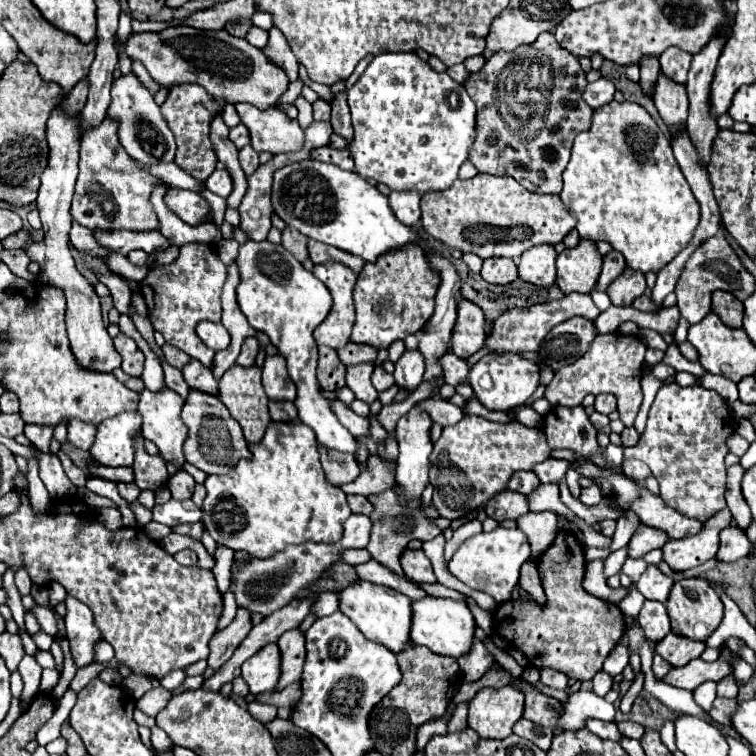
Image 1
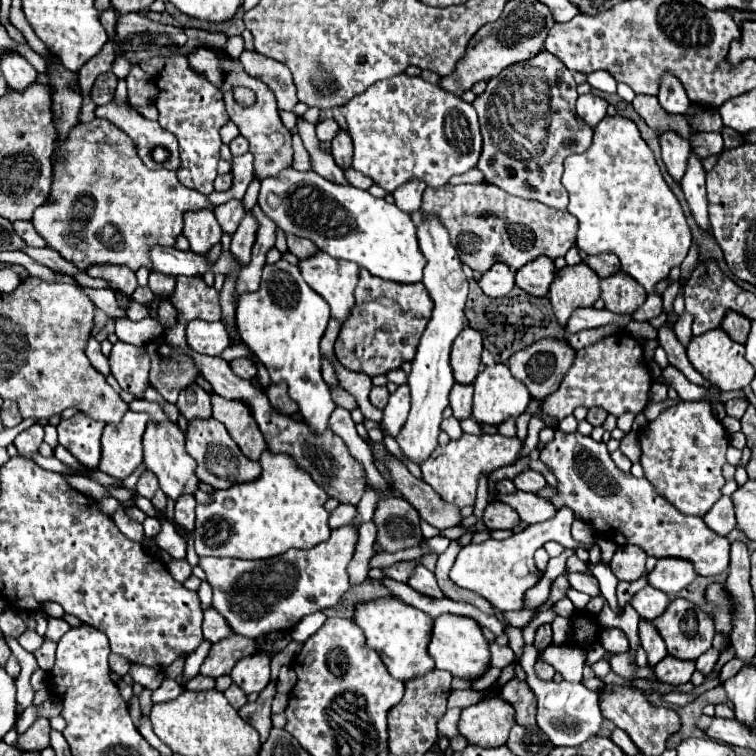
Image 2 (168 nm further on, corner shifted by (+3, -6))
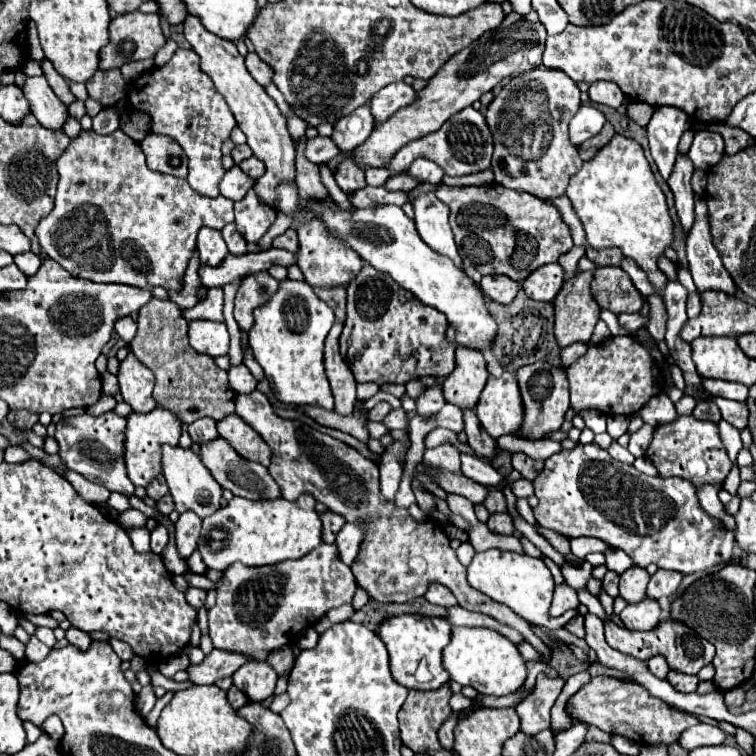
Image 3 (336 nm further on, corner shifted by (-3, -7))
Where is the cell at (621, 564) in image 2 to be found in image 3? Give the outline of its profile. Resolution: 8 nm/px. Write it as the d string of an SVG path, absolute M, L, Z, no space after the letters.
M631 566L621 574L619 596L623 596L629 604L641 602L645 598L645 588L649 584L649 574L641 566Z

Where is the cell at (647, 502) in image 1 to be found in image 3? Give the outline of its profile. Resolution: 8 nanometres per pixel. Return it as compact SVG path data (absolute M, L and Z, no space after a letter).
M579 442L573 450L561 450L547 458L533 484L539 498L533 514L543 528L567 538L595 536L611 548L627 552L643 568L653 562L659 568L691 574L723 568L735 556L733 532L703 512L695 488L687 480L645 476L633 466L613 460L595 442Z

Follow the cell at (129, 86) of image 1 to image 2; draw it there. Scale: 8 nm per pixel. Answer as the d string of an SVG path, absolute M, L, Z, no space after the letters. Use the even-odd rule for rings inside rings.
M107 103L101 107L95 107L95 115L101 119L107 119L111 123L115 123L119 129L123 129L135 143L137 153L141 155L141 161L149 167L149 169L171 169L177 171L181 159L179 159L179 145L177 145L177 137L169 131L165 131L157 121L149 121L143 119L129 103L123 105L115 105L115 103ZM155 147L165 147L169 151L169 159L163 163L153 161L151 153Z

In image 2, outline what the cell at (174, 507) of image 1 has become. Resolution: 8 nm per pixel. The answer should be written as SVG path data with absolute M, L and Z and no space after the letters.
M147 517L145 521L143 521L143 533L145 533L145 537L155 537L157 533L161 531L161 523L159 523L159 519L155 519L155 517Z

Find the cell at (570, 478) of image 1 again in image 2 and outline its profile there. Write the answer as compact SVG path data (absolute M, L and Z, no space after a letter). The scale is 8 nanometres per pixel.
M563 507L561 511L557 511L557 515L553 519L537 523L537 525L529 525L521 533L517 533L505 541L487 539L479 545L469 543L459 551L449 577L459 587L485 597L499 611L519 611L519 609L523 609L525 591L531 589L533 585L537 585L541 579L537 573L537 567L533 563L533 553L535 553L535 549L539 549L543 545L543 541L556 541L570 549L589 550L588 545L579 543L571 537L571 523L573 523L573 513Z

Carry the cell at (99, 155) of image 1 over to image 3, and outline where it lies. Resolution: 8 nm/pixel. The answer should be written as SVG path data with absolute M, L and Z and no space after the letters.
M81 130L79 136L75 136L71 140L71 144L67 146L67 150L59 156L57 160L57 170L59 170L59 184L57 184L57 196L55 196L55 208L39 222L35 234L41 242L43 252L53 258L55 262L59 262L65 270L69 270L73 276L83 278L83 280L93 280L93 282L121 282L121 284L131 284L131 286L139 286L139 288L147 288L151 290L153 286L163 286L165 290L179 290L181 282L183 282L183 272L187 268L187 262L191 258L191 252L195 248L195 238L201 226L209 226L215 230L221 230L225 224L233 222L233 202L227 200L225 196L217 196L217 198L207 198L197 194L195 190L191 190L191 186L187 184L187 180L177 178L177 176L169 176L169 174L161 174L155 172L151 168L147 168L145 164L145 156L143 150L139 148L139 144L135 140L131 140L125 132L115 130L113 134L101 136L93 130Z

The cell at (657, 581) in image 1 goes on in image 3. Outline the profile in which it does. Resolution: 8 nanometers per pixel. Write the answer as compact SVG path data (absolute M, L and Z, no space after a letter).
M643 598L637 604L629 604L619 618L629 630L653 630L661 620L661 606L657 600Z

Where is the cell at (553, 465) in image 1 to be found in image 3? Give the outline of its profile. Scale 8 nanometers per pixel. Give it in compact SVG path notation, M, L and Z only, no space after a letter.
M521 478L521 480L515 480L513 484L511 484L511 490L513 490L513 494L517 496L517 498L529 498L529 496L533 496L533 482L531 480L525 480L525 478Z

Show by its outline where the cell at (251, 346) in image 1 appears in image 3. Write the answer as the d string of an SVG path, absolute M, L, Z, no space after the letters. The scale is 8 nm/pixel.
M239 364L239 366L233 366L229 370L229 384L233 388L233 392L237 394L249 394L257 388L257 380L255 376L249 372L249 368L245 364Z

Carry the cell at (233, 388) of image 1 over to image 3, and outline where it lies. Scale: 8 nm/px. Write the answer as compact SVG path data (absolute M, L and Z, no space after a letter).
M237 414L225 416L223 420L219 420L217 424L219 436L223 436L225 440L229 440L229 444L247 460L255 460L261 462L263 466L269 466L271 460L271 448L265 444L265 440L251 430L251 426L247 422L243 422Z

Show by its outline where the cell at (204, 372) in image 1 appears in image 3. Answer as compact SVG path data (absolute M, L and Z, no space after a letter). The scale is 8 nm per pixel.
M195 420L195 424L189 424L187 426L189 430L189 436L197 442L197 444L203 444L203 442L209 442L217 436L217 428L215 428L215 420Z

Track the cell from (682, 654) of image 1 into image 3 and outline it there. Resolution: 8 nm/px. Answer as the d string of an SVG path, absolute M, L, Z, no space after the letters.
M671 670L667 674L667 680L679 690L679 692L695 692L697 690L697 684L699 684L699 678L697 676L687 676L687 674L681 674L681 672L675 672Z

